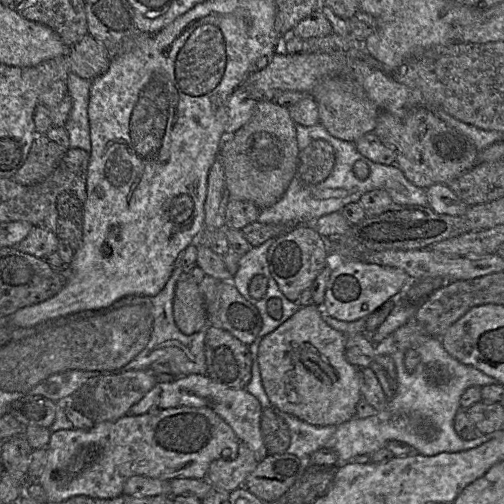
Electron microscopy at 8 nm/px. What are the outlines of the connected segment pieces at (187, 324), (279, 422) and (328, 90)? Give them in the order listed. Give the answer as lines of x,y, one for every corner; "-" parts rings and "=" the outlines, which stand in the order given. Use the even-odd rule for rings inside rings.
185,274
176,283
173,316
177,327
187,335
196,333
208,325
205,300
199,285
=
273,407
263,410
261,434
269,454
286,453
290,445
290,431
285,421
278,416
=
326,78
309,95
317,103
319,123
331,136
354,143
364,134
374,131
380,110
352,79

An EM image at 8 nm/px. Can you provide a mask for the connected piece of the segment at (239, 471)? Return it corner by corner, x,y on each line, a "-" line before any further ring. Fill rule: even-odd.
239,443
237,457
233,460
216,459
209,465
206,479
214,489
231,492
241,487
258,462
244,443

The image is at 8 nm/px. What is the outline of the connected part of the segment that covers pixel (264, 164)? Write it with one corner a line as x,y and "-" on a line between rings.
258,101
250,120
233,135
226,136
218,152
229,200
247,200
259,209
274,205
297,172
299,154
296,124
289,109
275,101

